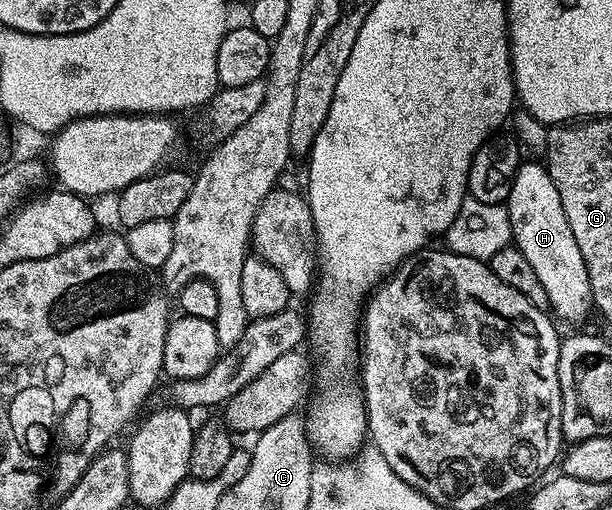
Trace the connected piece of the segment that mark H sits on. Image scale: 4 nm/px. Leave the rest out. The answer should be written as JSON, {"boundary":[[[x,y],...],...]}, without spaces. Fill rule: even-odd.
{"boundary":[[[520,162],[505,206],[514,246],[519,247],[529,265],[533,265],[537,278],[545,288],[545,297],[549,297],[549,308],[554,318],[579,323],[587,314],[592,314],[589,273],[581,258],[581,249],[577,249],[573,229],[569,229],[565,209],[561,209],[561,193],[557,193],[557,185],[553,185],[553,177],[549,177],[542,162]]]}

